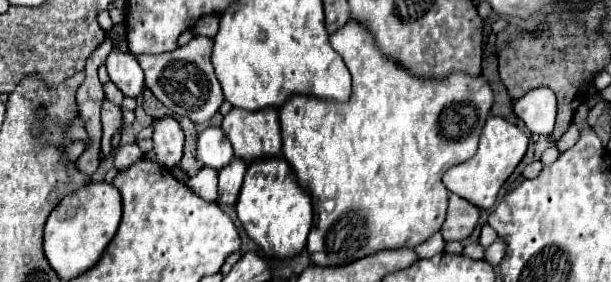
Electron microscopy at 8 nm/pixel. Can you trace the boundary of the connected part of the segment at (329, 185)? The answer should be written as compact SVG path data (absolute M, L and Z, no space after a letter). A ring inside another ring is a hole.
M349 21L345 27L341 27L337 33L331 35L331 45L333 49L345 59L347 69L353 75L353 93L349 103L335 103L335 101L323 101L317 97L291 97L287 99L287 103L281 107L279 111L279 119L281 119L281 139L283 139L283 155L287 159L287 163L293 167L299 185L313 197L313 201L317 203L317 215L315 215L315 225L309 233L307 239L307 251L311 255L311 261L315 265L347 265L353 263L361 257L373 255L377 251L385 251L385 249L401 249L401 247L417 247L421 243L425 243L433 233L437 233L445 221L445 209L447 209L447 199L449 199L449 191L445 189L441 177L447 169L451 169L453 165L459 165L467 159L471 159L477 151L479 145L479 135L483 129L483 123L489 115L491 103L493 103L493 95L491 95L491 87L483 77L469 77L463 73L453 73L449 75L445 81L425 81L425 79L417 79L417 77L409 77L409 73L401 67L397 67L397 63L389 57L383 57L383 53L379 53L379 49L373 43L373 37L363 29L363 25ZM325 201L333 201L333 209L327 211L323 209Z

